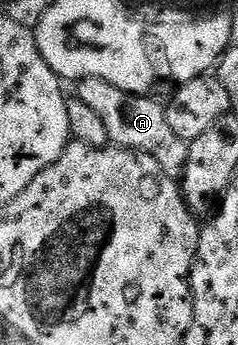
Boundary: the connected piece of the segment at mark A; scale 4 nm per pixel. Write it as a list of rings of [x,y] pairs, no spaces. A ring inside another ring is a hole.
[[[96,78],[82,79],[78,86],[77,96],[85,100],[85,104],[89,104],[89,108],[93,108],[93,112],[97,112],[97,116],[105,123],[110,145],[153,156],[153,160],[157,160],[157,164],[161,164],[163,171],[171,178],[182,179],[189,143],[169,129],[167,107],[162,101],[158,102],[155,96],[127,94],[121,88]]]

